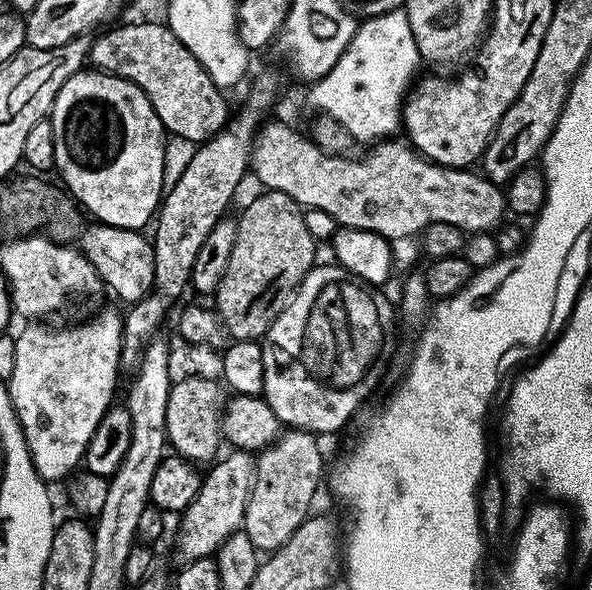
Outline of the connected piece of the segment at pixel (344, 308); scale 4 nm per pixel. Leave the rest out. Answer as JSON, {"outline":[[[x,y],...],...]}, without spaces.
{"outline":[[[337,262],[329,263],[319,263],[311,268],[297,292],[290,297],[286,309],[272,322],[260,341],[264,354],[262,396],[283,425],[315,434],[338,432],[353,418],[354,411],[381,382],[394,352],[395,305],[393,308],[375,285],[345,272]]]}

